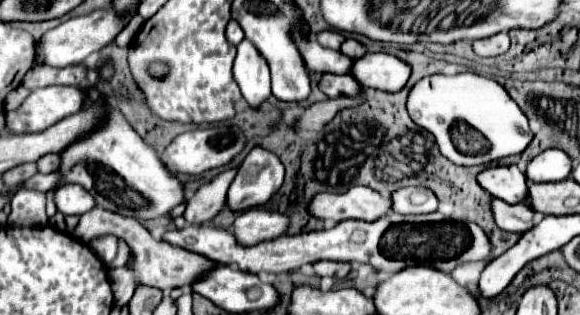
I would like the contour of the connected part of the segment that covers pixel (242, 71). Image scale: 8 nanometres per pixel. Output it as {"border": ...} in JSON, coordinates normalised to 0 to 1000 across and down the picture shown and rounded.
{"border":[[[419,124],[409,143],[409,181],[402,206],[405,257],[433,340],[447,340],[467,302],[464,213],[457,181],[443,162],[443,149]]]}

